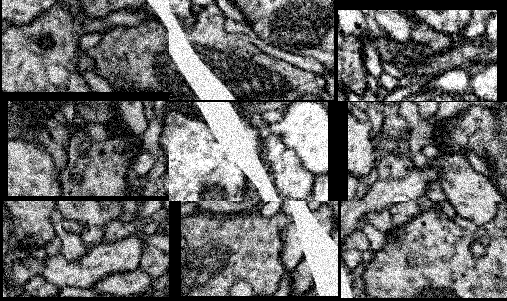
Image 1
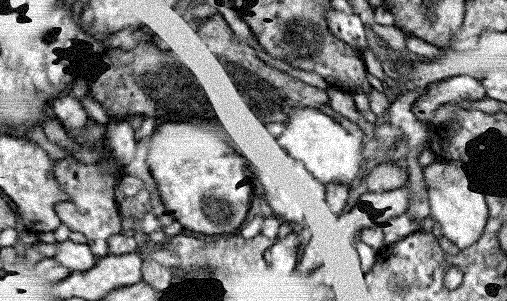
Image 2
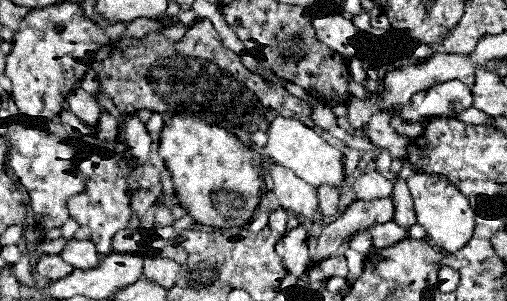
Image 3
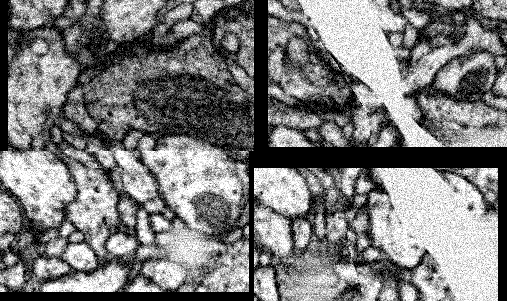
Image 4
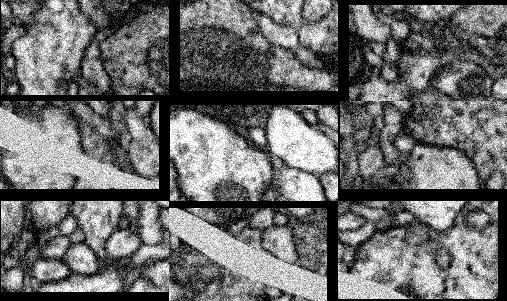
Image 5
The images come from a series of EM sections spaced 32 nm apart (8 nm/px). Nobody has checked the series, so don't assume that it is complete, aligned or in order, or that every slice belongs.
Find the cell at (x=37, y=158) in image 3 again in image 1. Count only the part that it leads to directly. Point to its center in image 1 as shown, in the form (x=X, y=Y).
(x=24, y=172)

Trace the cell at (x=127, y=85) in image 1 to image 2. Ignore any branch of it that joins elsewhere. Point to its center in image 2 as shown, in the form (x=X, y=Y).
(x=190, y=83)

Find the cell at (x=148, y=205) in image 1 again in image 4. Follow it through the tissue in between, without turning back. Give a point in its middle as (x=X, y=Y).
(x=161, y=225)

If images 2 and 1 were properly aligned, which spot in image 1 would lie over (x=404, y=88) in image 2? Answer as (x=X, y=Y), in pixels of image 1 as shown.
(x=396, y=84)

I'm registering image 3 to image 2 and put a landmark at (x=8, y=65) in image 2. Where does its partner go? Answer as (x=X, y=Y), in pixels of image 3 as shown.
(x=21, y=56)

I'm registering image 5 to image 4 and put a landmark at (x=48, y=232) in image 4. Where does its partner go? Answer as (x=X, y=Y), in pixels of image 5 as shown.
(x=49, y=230)

